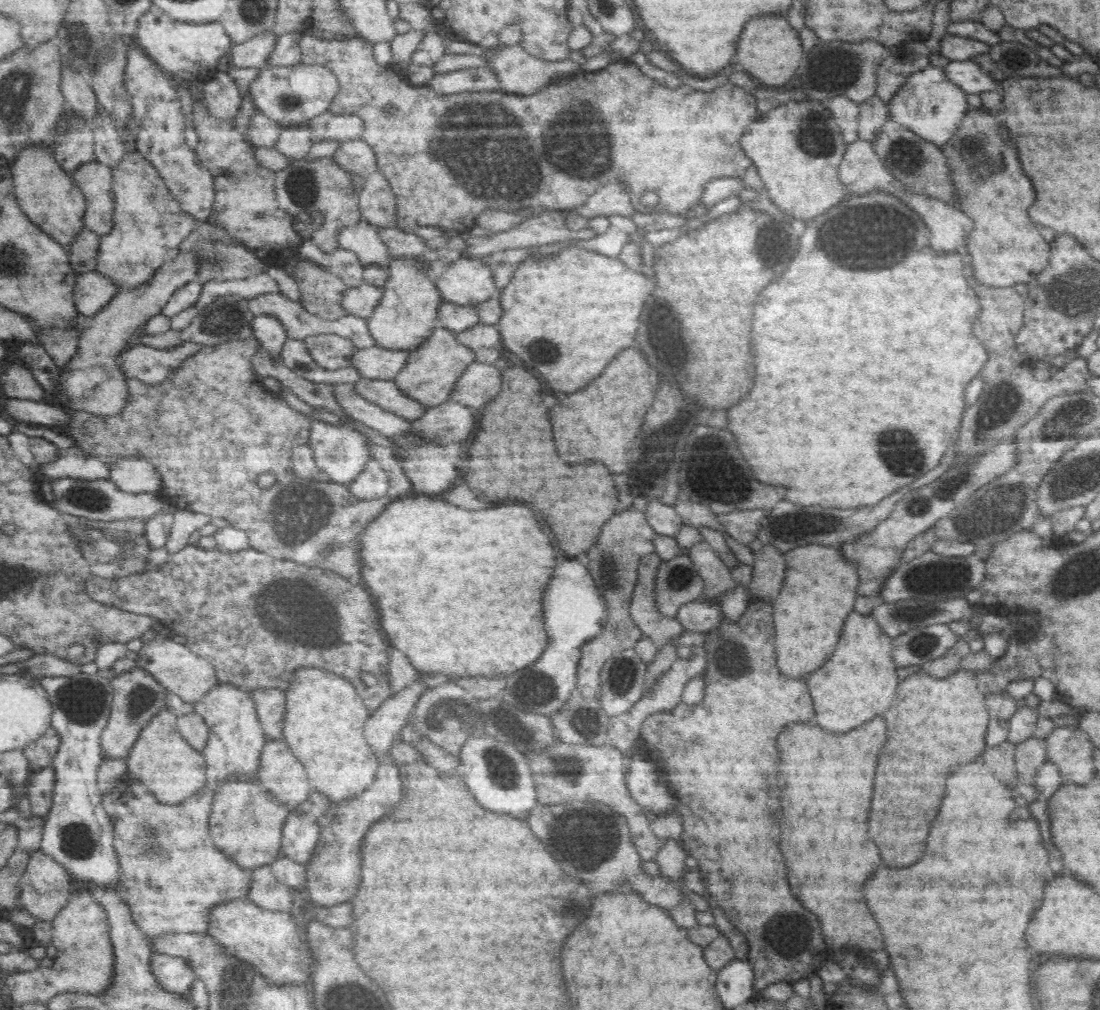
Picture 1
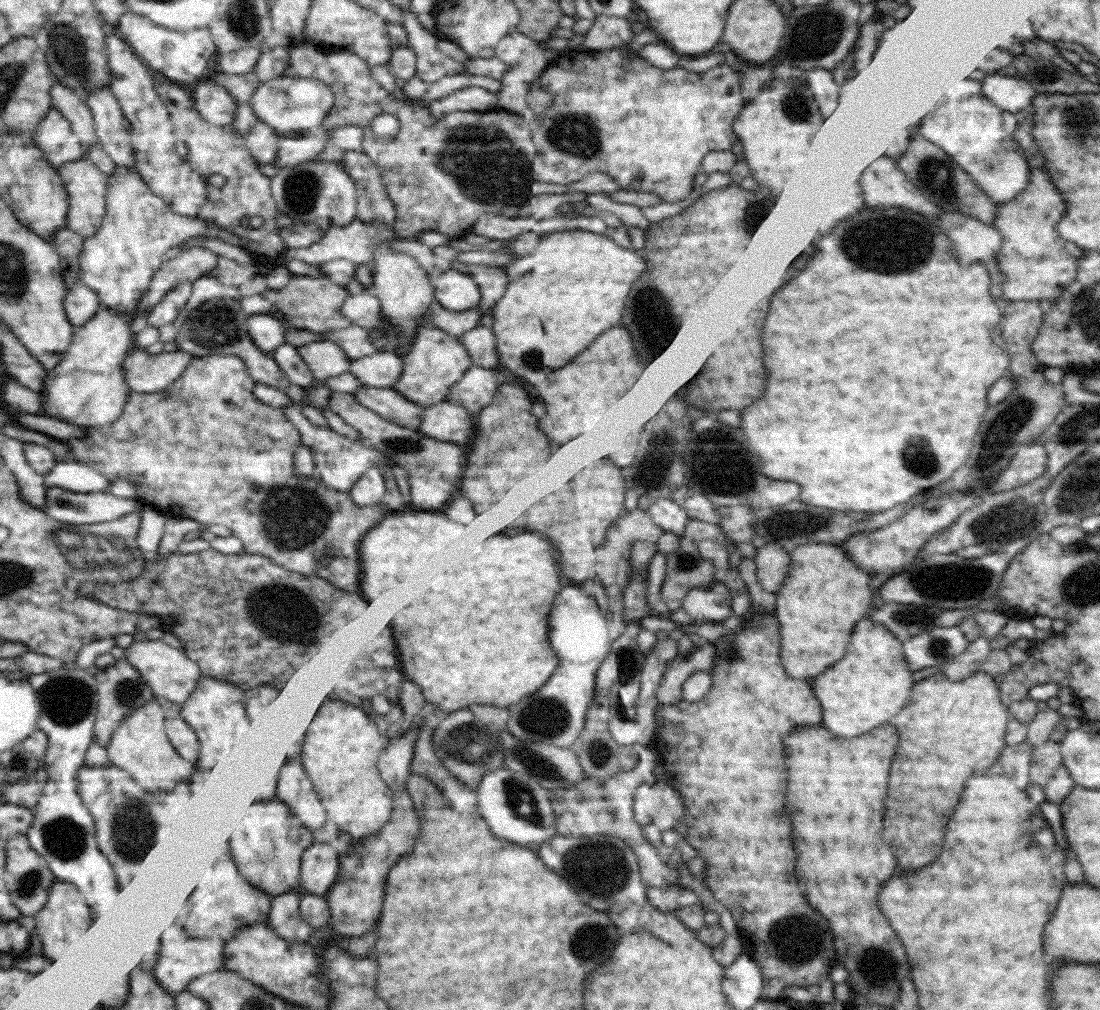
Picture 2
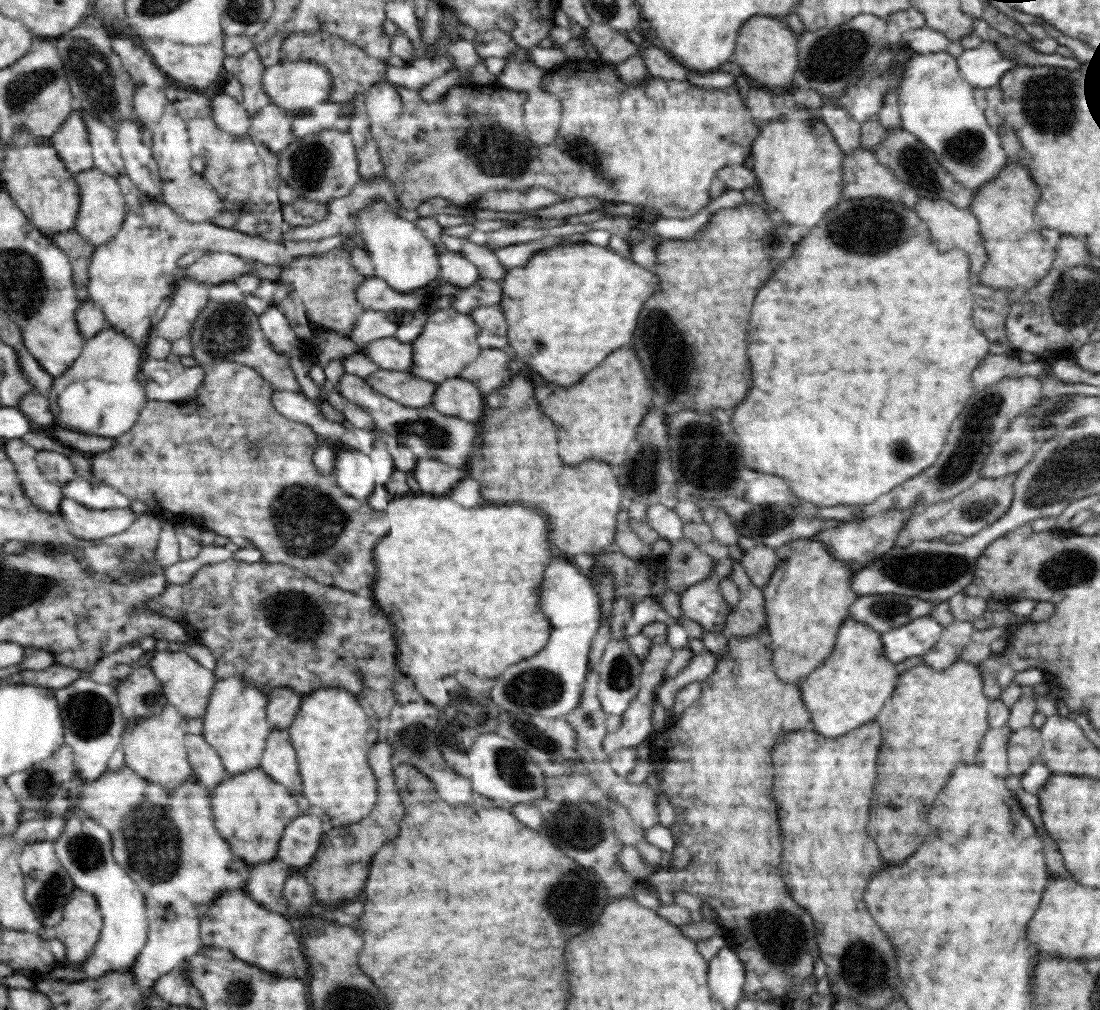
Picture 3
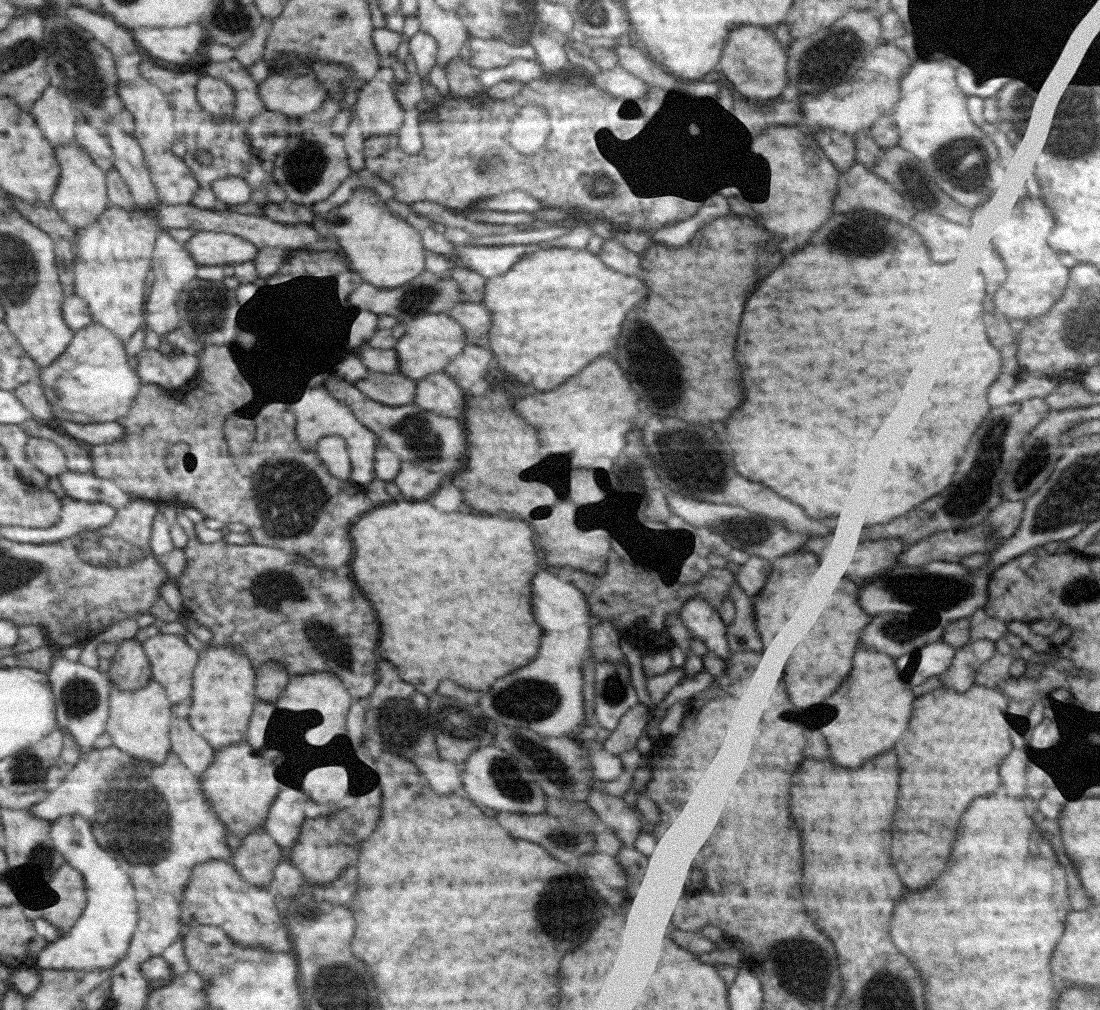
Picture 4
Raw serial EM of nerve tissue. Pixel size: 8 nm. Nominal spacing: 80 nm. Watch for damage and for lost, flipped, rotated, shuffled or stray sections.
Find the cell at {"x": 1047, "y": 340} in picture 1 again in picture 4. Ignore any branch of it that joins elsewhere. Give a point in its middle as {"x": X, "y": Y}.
{"x": 1066, "y": 343}

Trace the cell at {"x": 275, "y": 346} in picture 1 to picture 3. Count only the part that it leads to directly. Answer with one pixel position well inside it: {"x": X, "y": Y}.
{"x": 277, "y": 328}

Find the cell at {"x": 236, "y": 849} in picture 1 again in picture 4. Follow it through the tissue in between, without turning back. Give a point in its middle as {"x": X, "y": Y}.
{"x": 243, "y": 786}

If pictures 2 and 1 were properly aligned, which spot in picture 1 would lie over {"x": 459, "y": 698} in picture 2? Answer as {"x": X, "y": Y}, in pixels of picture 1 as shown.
{"x": 450, "y": 674}

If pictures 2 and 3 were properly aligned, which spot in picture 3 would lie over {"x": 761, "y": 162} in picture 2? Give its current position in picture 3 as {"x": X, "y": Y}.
{"x": 773, "y": 179}

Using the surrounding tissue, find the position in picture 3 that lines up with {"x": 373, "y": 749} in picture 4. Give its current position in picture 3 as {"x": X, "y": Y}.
{"x": 390, "y": 768}

